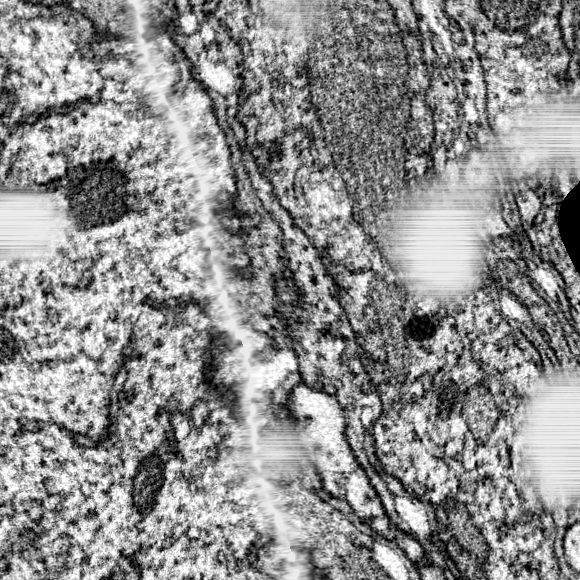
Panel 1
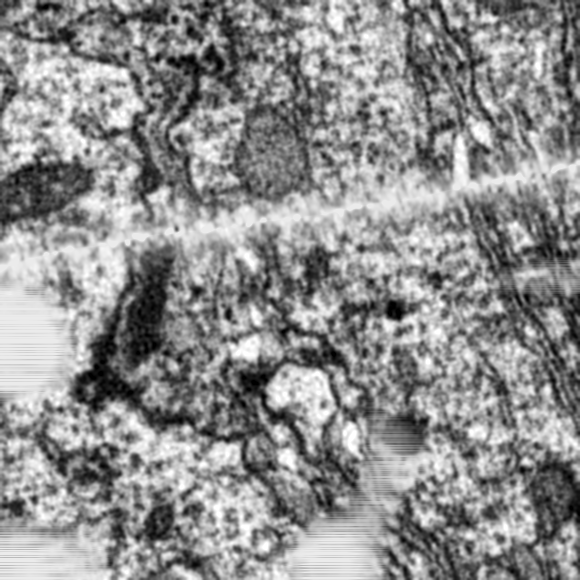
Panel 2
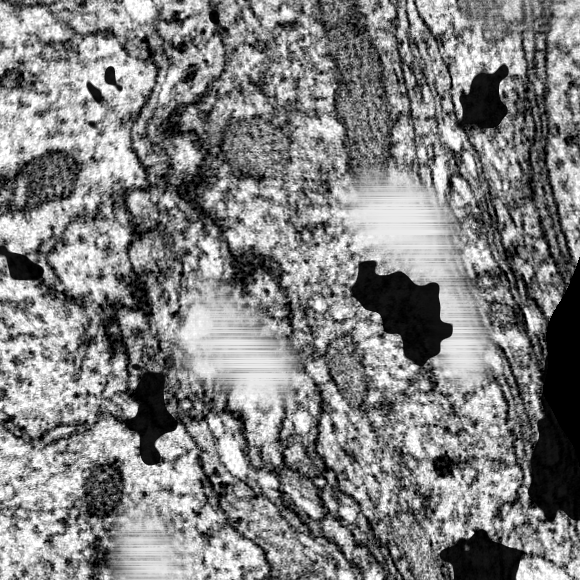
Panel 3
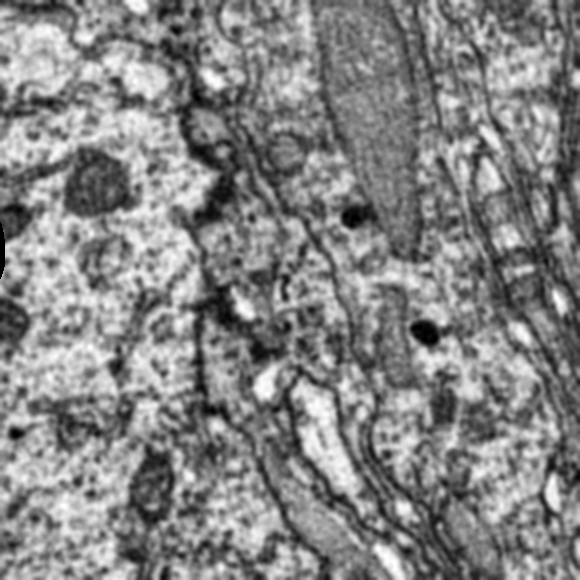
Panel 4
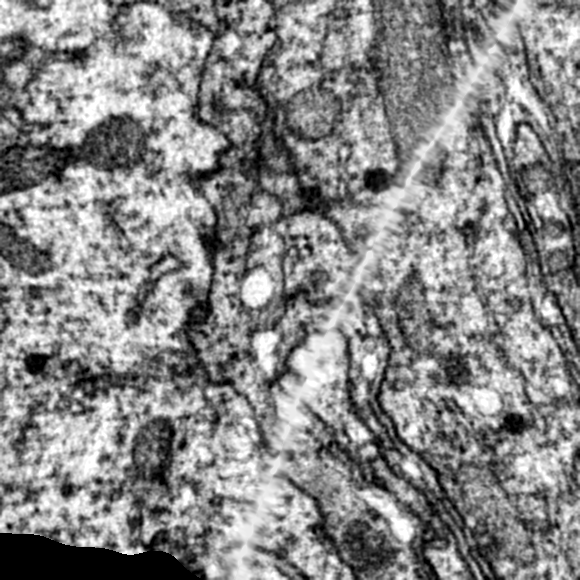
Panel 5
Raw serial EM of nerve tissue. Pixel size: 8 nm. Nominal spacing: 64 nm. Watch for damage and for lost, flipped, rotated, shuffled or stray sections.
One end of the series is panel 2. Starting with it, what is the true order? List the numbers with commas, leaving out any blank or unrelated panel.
2, 3, 5, 4, 1

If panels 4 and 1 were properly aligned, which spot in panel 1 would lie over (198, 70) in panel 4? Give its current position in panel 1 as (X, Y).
(198, 68)

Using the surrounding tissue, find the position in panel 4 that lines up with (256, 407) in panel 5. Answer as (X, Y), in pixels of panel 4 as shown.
(253, 444)

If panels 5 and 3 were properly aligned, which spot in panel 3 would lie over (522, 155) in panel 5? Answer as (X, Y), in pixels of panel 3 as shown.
(455, 206)

